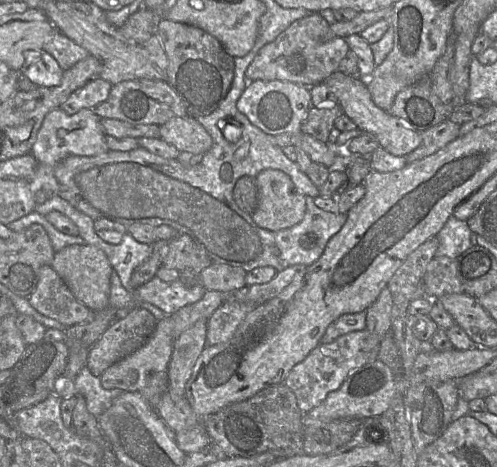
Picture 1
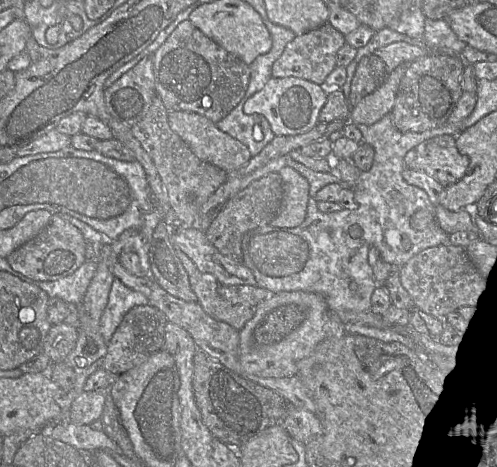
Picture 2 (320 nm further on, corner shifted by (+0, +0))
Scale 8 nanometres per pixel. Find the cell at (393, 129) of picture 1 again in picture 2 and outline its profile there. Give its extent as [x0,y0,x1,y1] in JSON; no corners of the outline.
[404,135,470,187]

